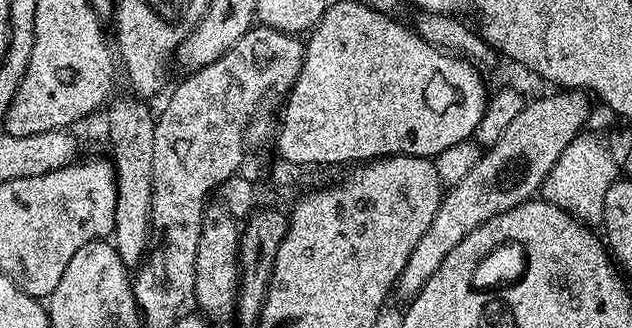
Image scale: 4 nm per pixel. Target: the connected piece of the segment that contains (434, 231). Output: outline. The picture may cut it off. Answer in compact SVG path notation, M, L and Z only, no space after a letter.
M561 89L552 93L556 94L536 98L533 102L532 99L525 101L518 116L507 125L506 132L502 132L497 142L481 153L462 180L447 187L438 212L434 212L434 220L430 220L430 228L426 228L426 236L414 244L414 252L410 252L406 268L402 268L398 290L415 296L426 280L434 276L446 252L450 252L458 240L474 232L478 224L486 224L486 220L510 212L510 208L518 208L518 204L535 199L541 193L541 186L555 162L588 122L590 98L585 91Z

